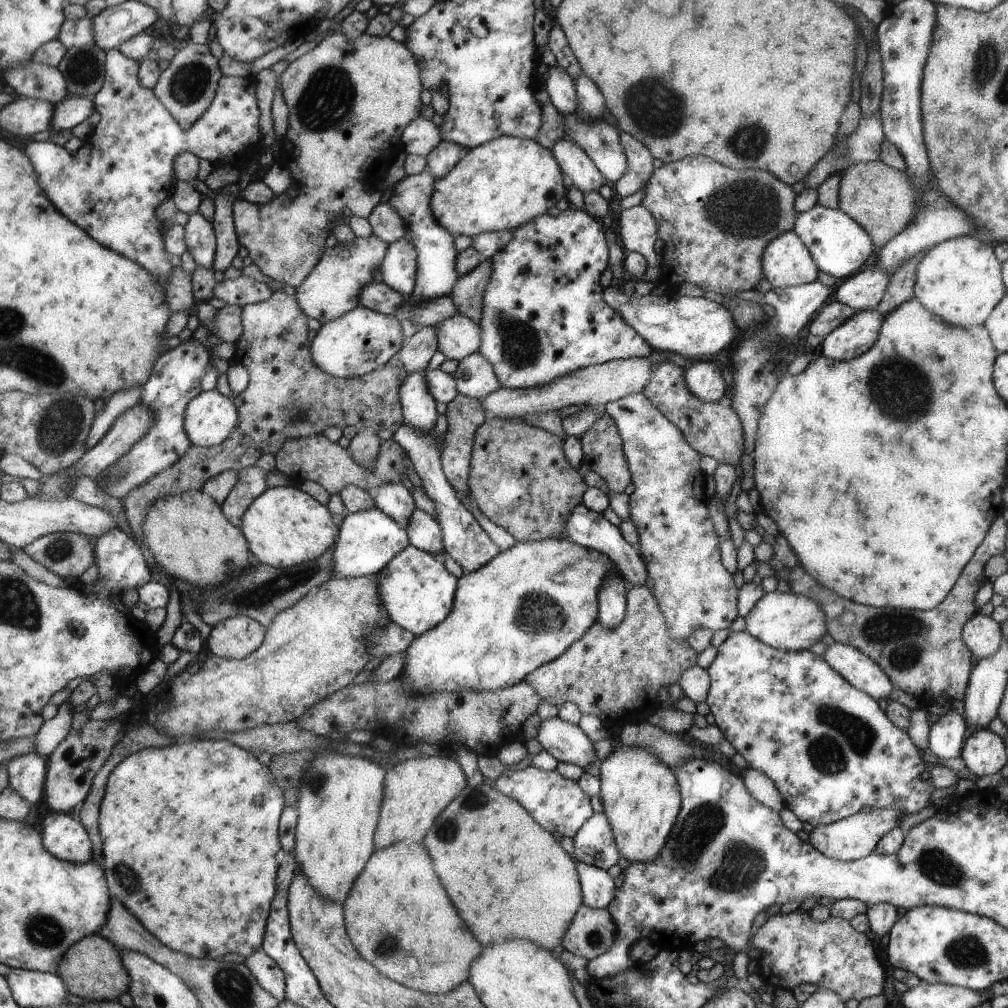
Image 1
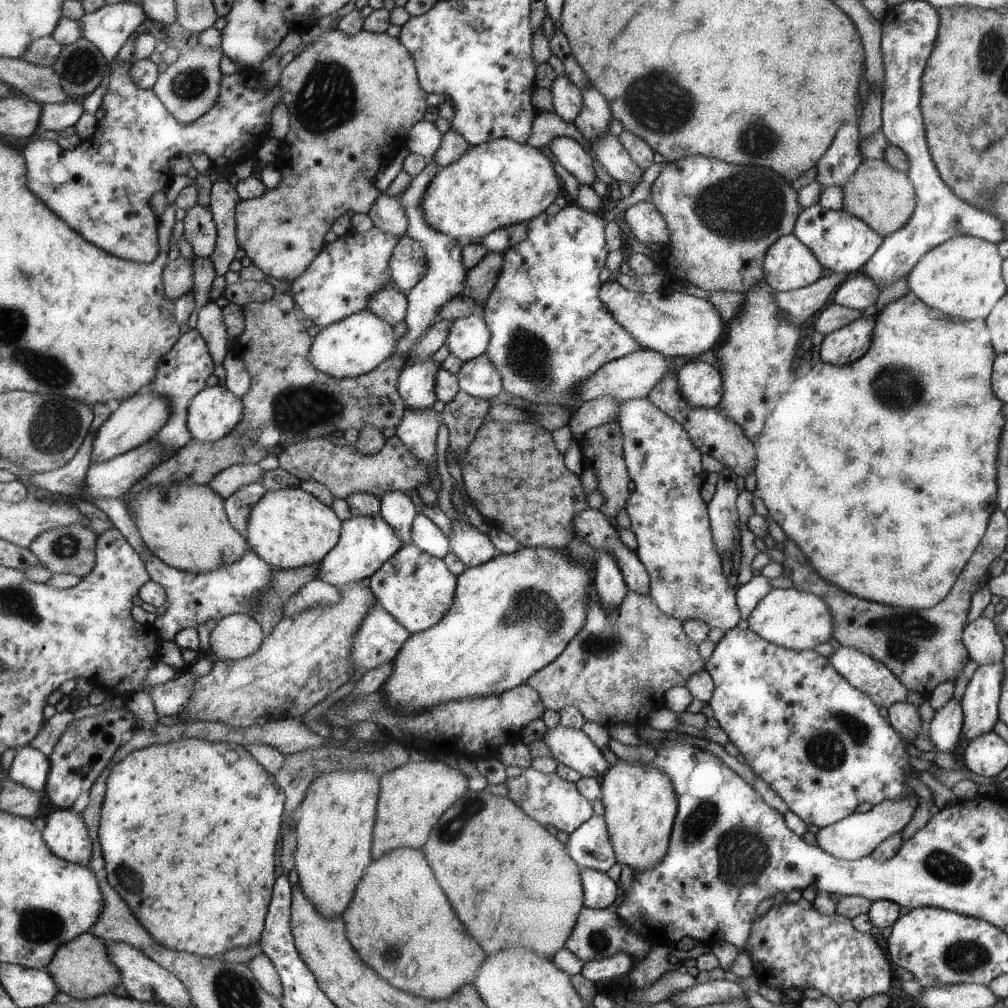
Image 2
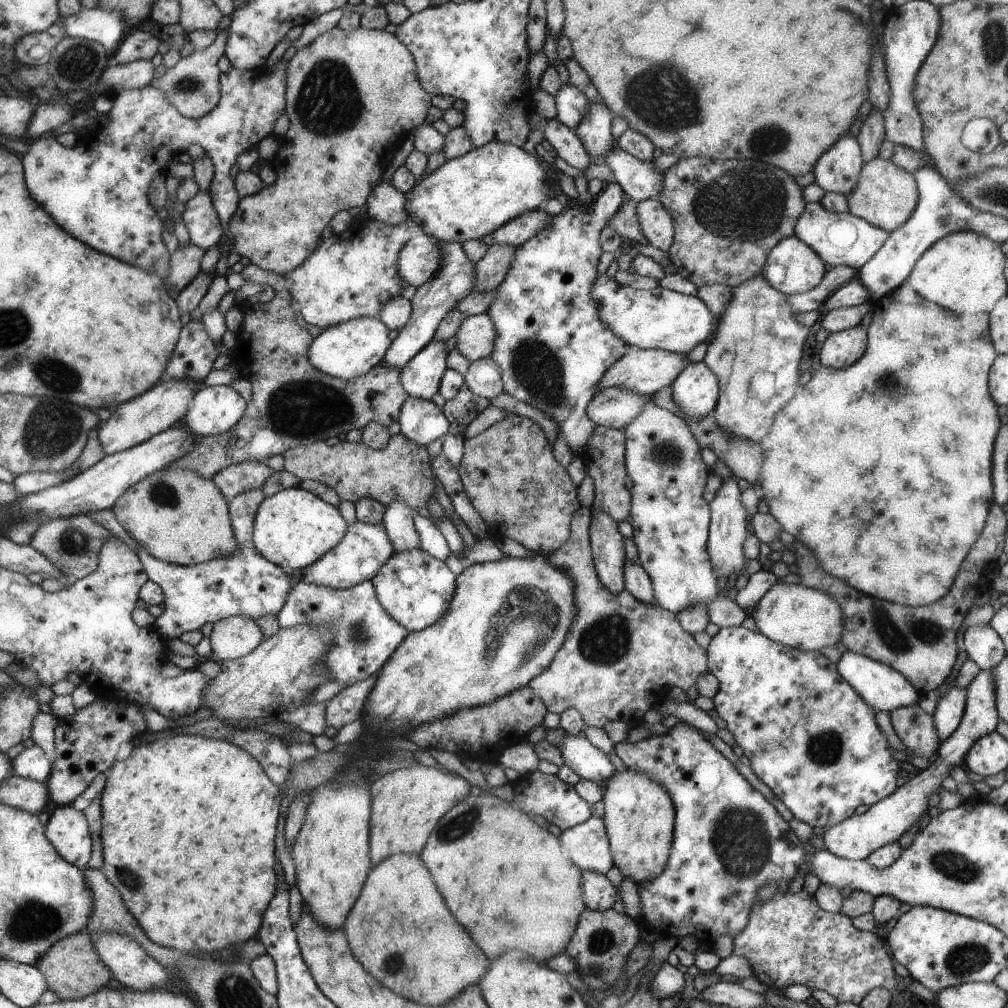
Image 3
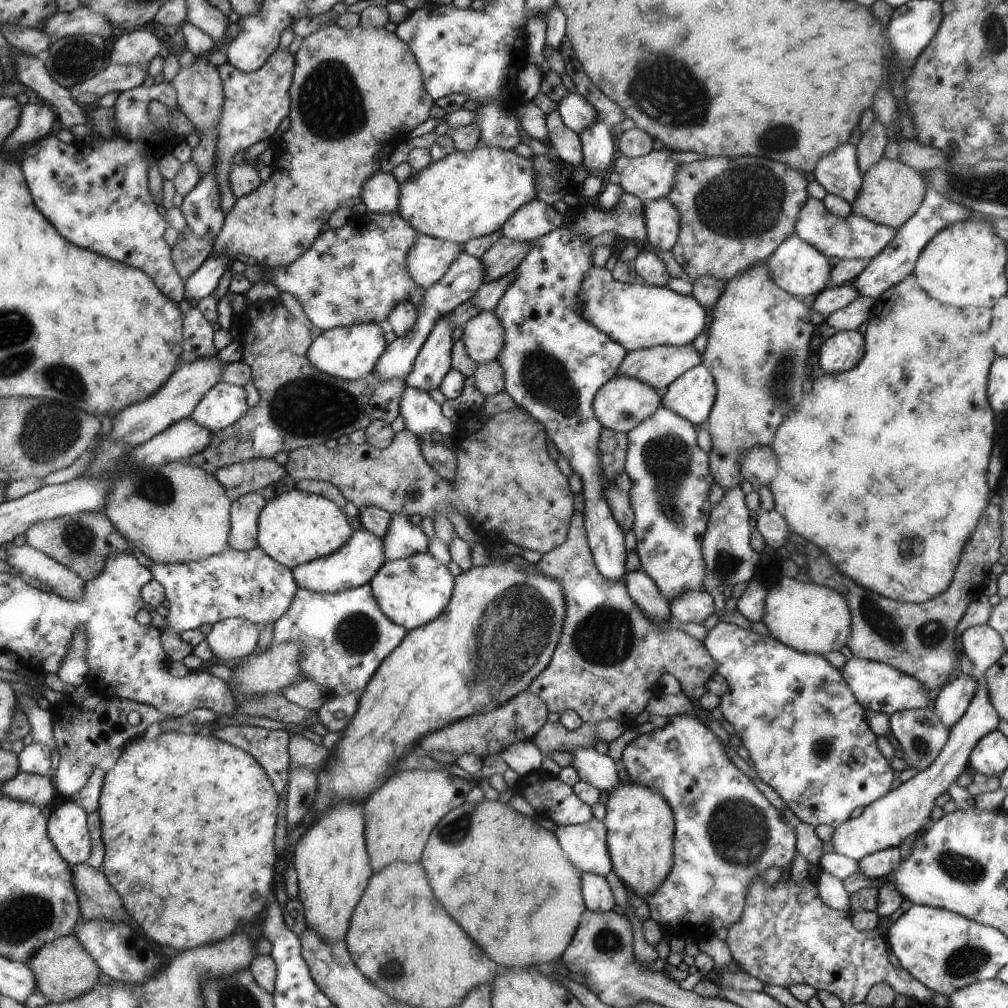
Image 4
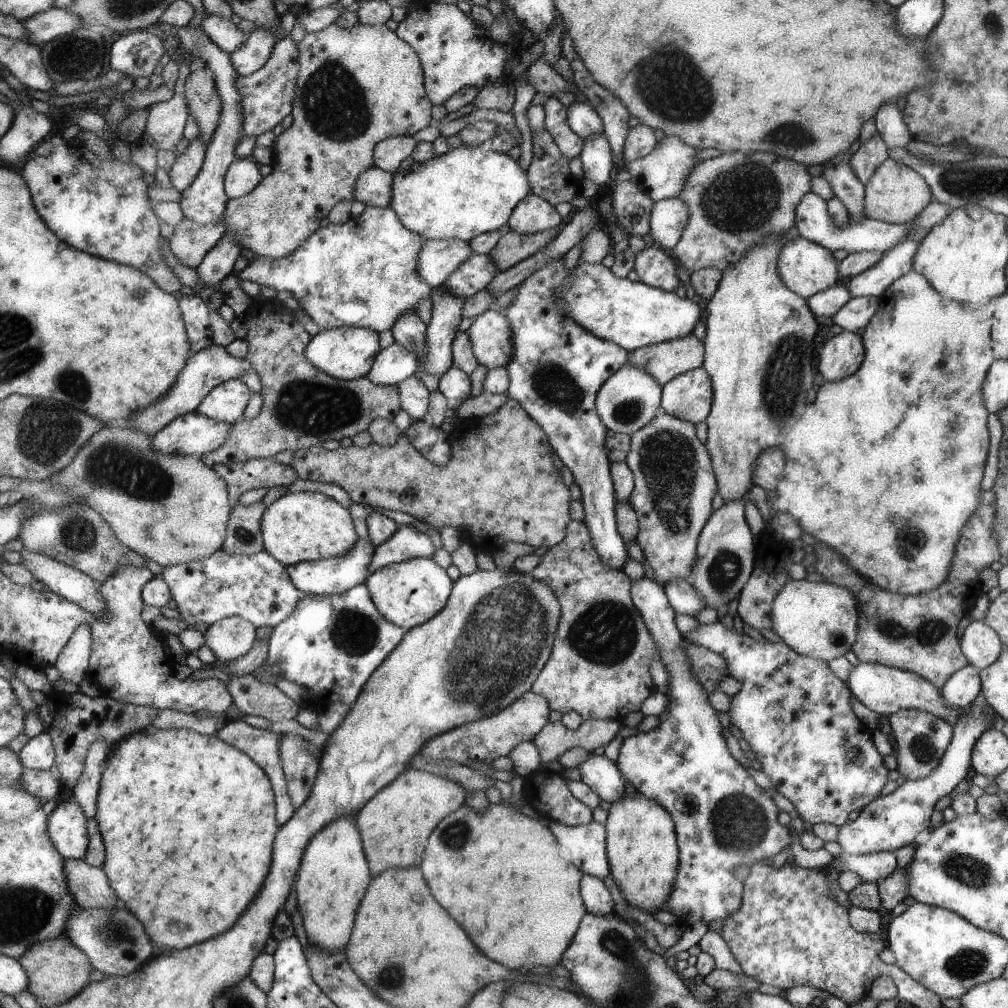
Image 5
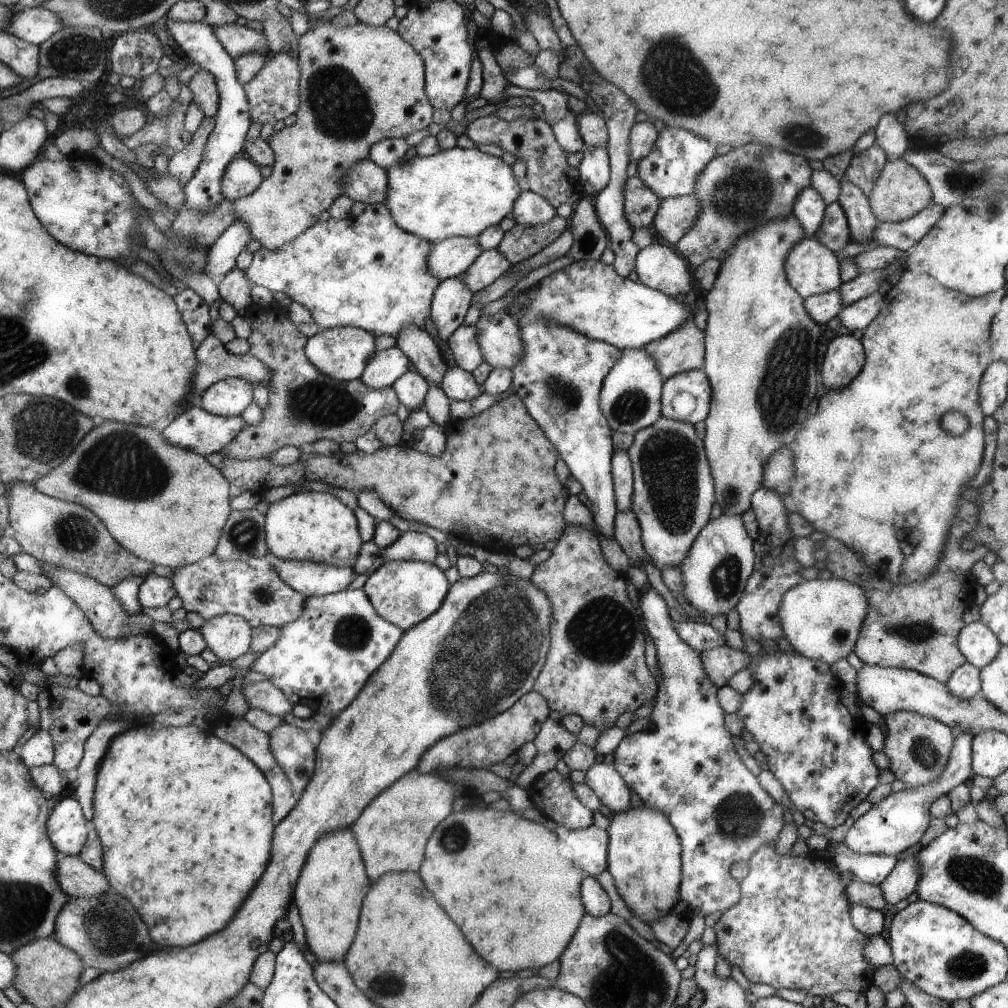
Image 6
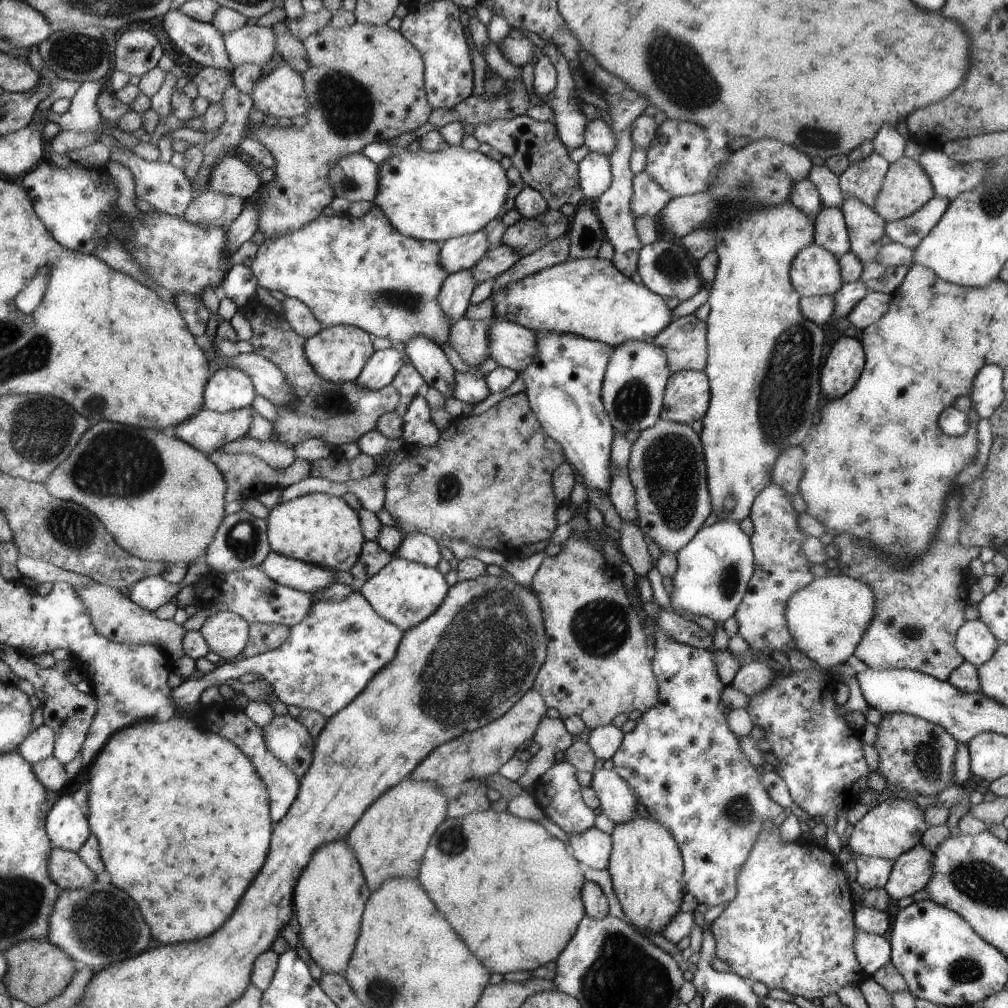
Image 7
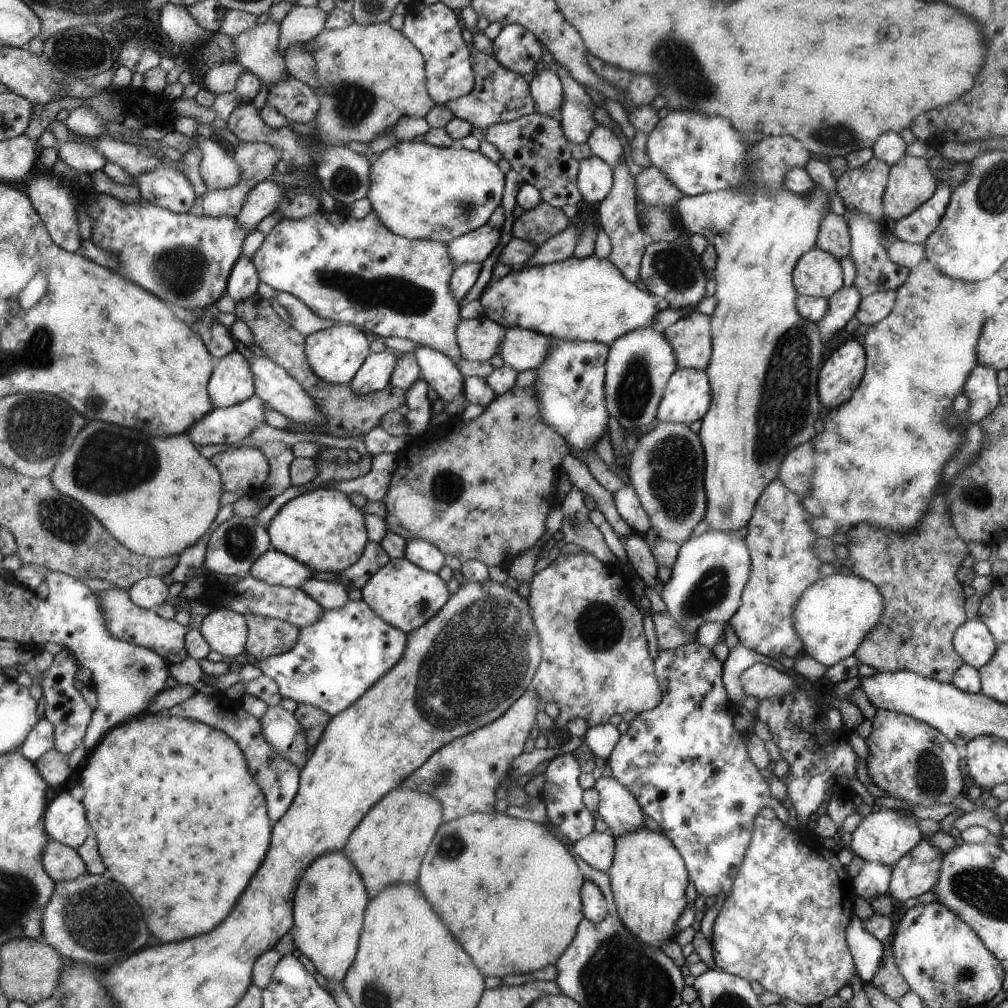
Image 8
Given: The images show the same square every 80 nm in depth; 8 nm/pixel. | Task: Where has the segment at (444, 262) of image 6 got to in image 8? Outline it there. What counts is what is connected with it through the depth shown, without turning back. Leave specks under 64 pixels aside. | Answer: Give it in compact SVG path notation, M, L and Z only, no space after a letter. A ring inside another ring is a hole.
M489 223L474 231L446 242L452 264L456 267L466 262L481 263L499 242L500 229L491 228Z

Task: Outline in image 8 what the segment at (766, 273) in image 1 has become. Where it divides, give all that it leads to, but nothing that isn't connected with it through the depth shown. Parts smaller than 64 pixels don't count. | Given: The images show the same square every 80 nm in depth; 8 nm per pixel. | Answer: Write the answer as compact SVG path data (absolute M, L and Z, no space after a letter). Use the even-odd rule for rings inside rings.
M814 246L799 258L793 283L799 295L827 300L842 287L841 266L834 256Z

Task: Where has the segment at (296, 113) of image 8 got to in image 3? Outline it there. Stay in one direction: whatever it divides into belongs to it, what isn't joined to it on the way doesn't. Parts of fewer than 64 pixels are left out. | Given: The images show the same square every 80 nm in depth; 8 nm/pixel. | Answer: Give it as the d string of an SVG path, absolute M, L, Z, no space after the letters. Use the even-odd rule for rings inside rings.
M280 59L269 65L269 72L244 71L233 67L221 73L222 97L217 108L202 119L189 119L175 108L162 88L149 85L142 89L115 91L113 106L109 111L109 120L105 128L96 130L84 140L71 147L63 146L54 136L39 137L23 156L26 181L35 196L35 200L75 238L93 246L105 254L114 256L123 262L158 273L167 278L172 267L172 253L163 242L163 230L173 231L174 220L166 222L163 213L149 202L149 186L157 174L165 174L170 160L177 152L187 151L192 144L201 144L215 164L215 176L211 180L211 198L218 210L224 238L219 244L222 250L221 260L216 264L218 276L227 272L227 256L231 253L228 240L228 228L241 197L235 182L229 175L233 164L238 163L239 155L255 148L263 138L274 136L274 130L280 116L286 113L288 62Z

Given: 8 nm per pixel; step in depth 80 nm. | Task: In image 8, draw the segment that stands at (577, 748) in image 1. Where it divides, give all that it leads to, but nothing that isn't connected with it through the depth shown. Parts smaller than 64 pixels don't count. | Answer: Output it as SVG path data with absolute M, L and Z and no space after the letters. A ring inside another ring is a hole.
M600 776L592 787L598 794L598 809L595 815L605 822L611 836L632 833L645 826L642 808L637 806L638 801L615 777Z

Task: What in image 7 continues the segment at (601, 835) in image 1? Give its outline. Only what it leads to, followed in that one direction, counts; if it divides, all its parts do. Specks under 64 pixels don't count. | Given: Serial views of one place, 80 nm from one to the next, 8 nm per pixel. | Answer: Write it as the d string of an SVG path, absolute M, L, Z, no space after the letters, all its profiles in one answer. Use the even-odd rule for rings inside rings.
M594 826L578 835L567 835L568 847L575 860L585 868L603 870L609 866L612 840L610 835Z

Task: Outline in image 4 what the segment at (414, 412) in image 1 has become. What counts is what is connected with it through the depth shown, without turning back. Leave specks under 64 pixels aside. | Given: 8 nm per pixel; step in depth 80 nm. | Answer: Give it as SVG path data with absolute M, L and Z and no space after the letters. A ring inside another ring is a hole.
M447 314L443 315L433 330L422 344L411 372L406 376L406 386L422 391L437 389L439 383L450 370L449 363L451 346L454 343L451 338L452 326Z

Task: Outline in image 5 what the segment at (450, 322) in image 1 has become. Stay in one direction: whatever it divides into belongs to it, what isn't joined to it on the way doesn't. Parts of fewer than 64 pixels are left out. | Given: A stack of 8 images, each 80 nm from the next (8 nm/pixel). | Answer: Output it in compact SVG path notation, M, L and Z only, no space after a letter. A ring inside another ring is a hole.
M489 308L477 315L465 332L479 365L488 369L506 365L512 353L512 334L504 314Z

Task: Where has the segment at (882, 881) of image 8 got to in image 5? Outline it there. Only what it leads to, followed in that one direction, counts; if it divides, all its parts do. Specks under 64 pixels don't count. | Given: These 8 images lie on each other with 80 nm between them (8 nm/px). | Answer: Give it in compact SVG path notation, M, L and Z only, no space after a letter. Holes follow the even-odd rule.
M879 851L855 856L841 852L836 866L841 871L855 872L863 881L877 884L877 880L884 879L895 870L895 852Z

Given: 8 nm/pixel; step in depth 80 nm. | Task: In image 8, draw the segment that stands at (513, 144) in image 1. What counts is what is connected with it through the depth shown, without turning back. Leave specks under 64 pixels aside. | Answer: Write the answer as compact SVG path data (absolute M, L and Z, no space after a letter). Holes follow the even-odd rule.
M396 141L371 158L366 198L392 233L442 243L489 222L501 202L504 174L482 153L462 146L434 147L425 141Z

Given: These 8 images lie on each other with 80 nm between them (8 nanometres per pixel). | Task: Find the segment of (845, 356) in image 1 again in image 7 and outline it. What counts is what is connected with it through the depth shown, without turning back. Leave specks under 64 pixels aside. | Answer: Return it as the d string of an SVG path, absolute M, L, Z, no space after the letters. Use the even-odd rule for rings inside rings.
M858 337L837 338L823 364L823 394L839 399L854 387L864 368L865 349Z

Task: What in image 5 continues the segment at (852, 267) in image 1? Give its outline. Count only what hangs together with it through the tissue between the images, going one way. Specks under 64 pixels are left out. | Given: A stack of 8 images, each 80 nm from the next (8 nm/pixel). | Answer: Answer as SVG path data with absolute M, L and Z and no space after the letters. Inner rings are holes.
M811 190L799 199L794 213L792 232L815 244L823 245L831 252L843 249L847 250L848 253L856 253L857 251L881 251L883 253L887 249L893 248L896 244L901 243L914 226L913 221L894 225L875 219L864 219L860 223L851 223L849 221L844 227L838 227L827 212L826 201Z

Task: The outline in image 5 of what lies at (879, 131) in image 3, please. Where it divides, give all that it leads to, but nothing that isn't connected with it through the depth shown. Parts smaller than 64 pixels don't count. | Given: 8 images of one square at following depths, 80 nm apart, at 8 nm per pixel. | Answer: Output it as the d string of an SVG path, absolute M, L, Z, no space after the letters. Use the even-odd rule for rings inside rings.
M875 132L850 156L850 167L864 185L872 178L877 168L886 160L889 150L882 137Z

